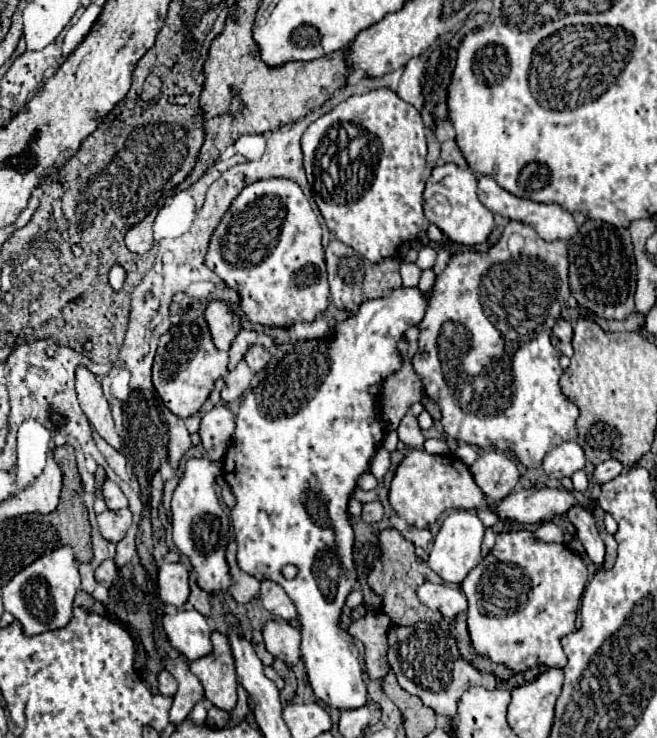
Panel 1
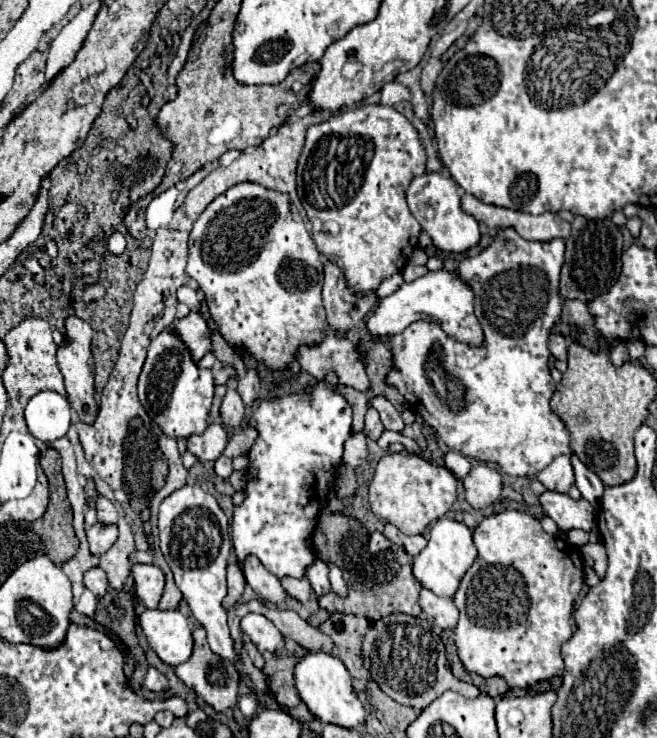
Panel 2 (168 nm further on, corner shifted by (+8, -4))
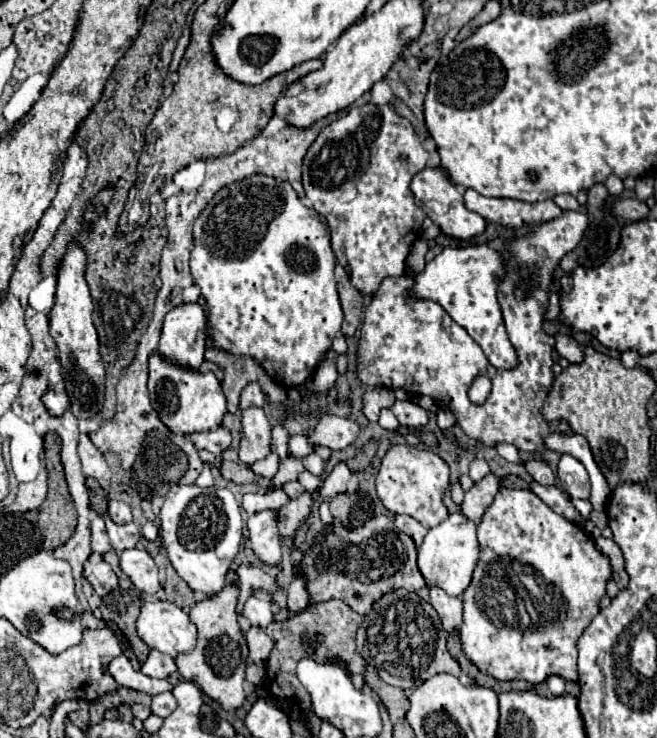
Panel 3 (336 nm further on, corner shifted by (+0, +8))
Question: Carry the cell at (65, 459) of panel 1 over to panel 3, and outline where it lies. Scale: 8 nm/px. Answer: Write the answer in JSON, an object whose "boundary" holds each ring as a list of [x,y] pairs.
{"boundary":[[[47,432],[43,436],[43,446],[45,446],[45,464],[47,464],[47,472],[49,472],[49,494],[39,508],[41,518],[43,518],[39,528],[41,528],[41,534],[43,534],[43,548],[45,550],[55,550],[57,546],[65,544],[71,538],[71,534],[75,530],[75,524],[77,524],[77,514],[75,514],[75,506],[73,506],[73,500],[69,496],[69,490],[67,490],[63,466],[61,466],[61,460],[59,460],[61,438],[55,432]]]}

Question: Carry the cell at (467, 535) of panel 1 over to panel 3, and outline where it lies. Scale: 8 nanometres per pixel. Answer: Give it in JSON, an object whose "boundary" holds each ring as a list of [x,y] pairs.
{"boundary":[[[453,512],[447,520],[443,520],[441,524],[437,524],[427,532],[423,544],[419,546],[419,556],[417,556],[417,566],[427,586],[437,586],[451,596],[459,596],[469,588],[479,558],[475,528],[477,526],[471,520],[467,520],[461,512]]]}

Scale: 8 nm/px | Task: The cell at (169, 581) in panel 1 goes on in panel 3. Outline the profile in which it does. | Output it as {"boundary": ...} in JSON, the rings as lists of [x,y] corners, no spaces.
{"boundary":[[[143,548],[123,550],[119,554],[119,566],[131,578],[131,582],[137,590],[155,594],[161,588],[159,568],[155,566],[155,562],[147,550],[143,550]]]}

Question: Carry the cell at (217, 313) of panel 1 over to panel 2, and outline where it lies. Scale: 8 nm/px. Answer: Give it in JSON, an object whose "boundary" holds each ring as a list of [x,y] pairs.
{"boundary":[[[197,310],[189,312],[187,318],[181,318],[175,324],[177,334],[189,346],[195,362],[199,362],[207,352],[211,352],[211,336],[207,336],[207,328],[209,326],[207,326],[205,318]]]}

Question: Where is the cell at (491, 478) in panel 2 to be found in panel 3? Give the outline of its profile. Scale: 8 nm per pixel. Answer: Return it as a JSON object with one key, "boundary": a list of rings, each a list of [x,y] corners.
{"boundary":[[[489,474],[483,480],[475,482],[475,486],[469,492],[465,492],[465,498],[459,506],[461,514],[467,516],[471,522],[479,524],[483,512],[491,506],[497,490],[499,490],[499,478],[495,474]]]}

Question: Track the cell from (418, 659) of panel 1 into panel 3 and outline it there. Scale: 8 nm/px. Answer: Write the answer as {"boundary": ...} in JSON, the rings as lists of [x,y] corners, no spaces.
{"boundary":[[[397,588],[395,592],[383,596],[379,602],[373,604],[371,612],[359,626],[357,636],[361,634],[365,638],[361,656],[367,660],[367,664],[371,664],[377,670],[379,678],[391,686],[411,690],[439,672],[457,676],[459,682],[465,686],[473,684],[473,680],[465,672],[461,672],[459,664],[449,656],[445,648],[447,632],[443,632],[435,608],[429,602],[425,602],[417,592]]]}

